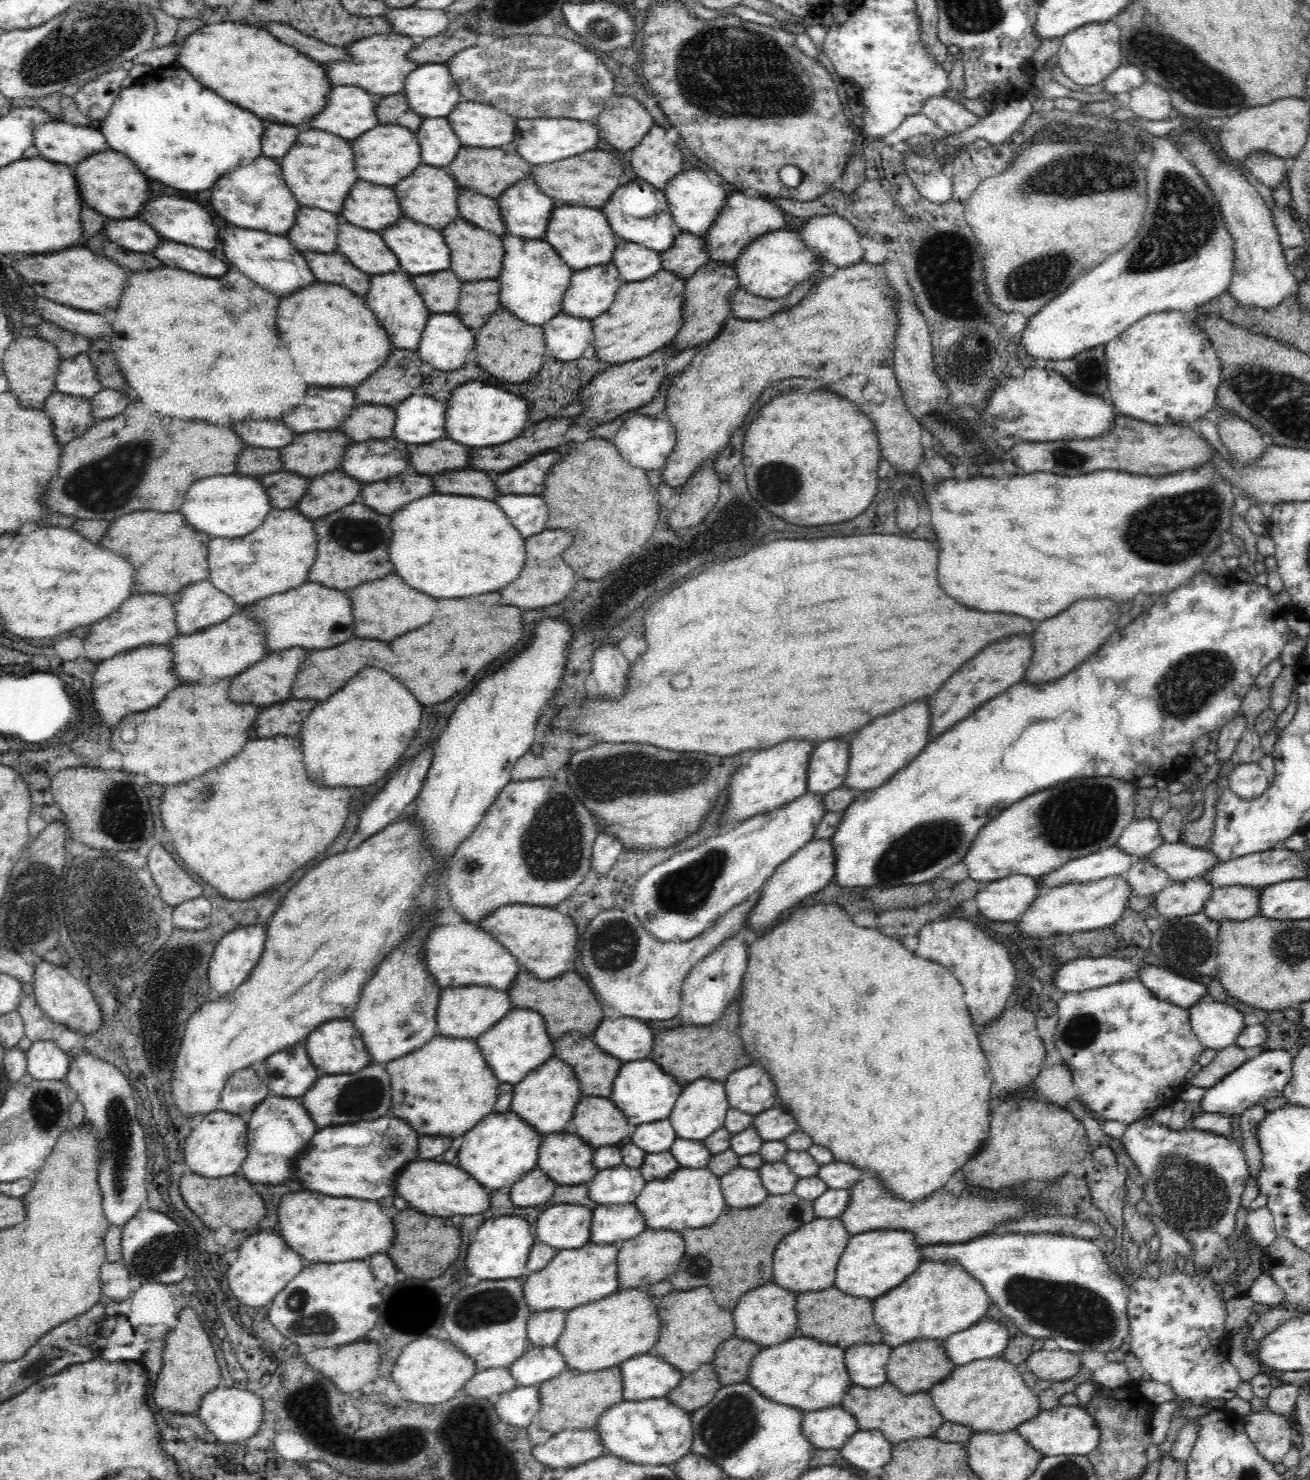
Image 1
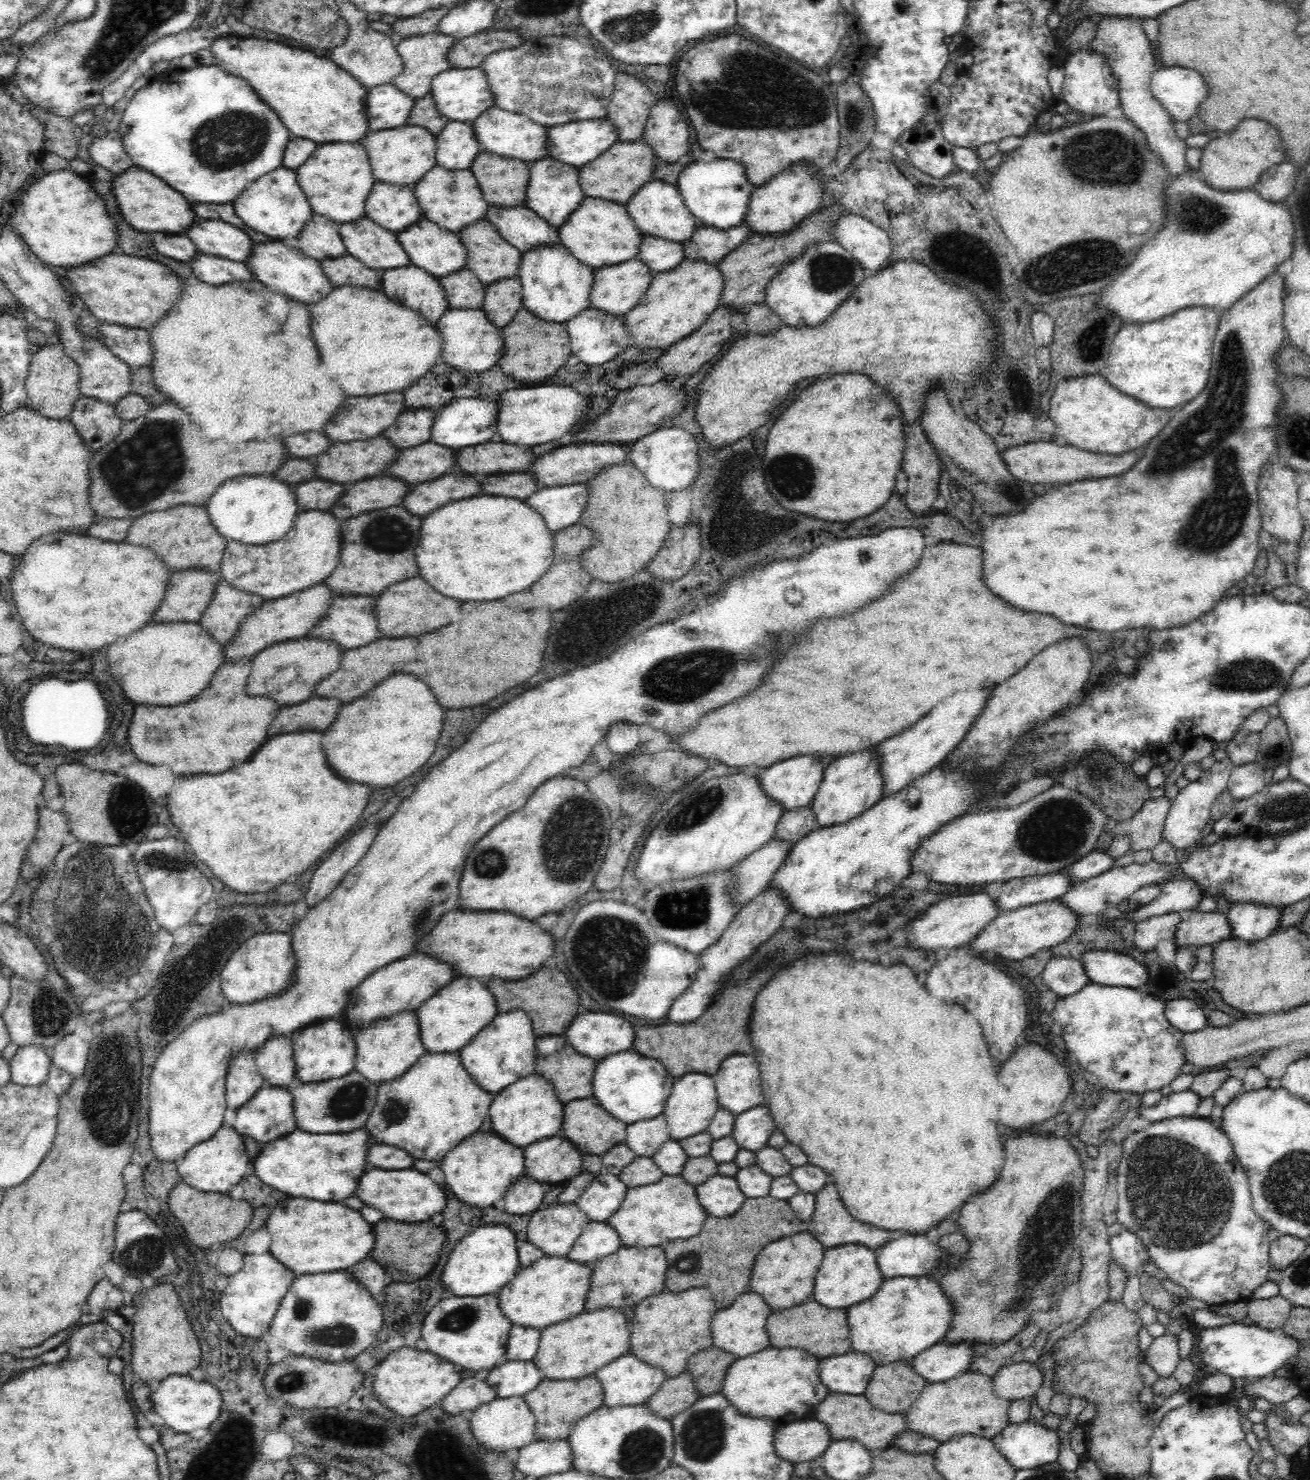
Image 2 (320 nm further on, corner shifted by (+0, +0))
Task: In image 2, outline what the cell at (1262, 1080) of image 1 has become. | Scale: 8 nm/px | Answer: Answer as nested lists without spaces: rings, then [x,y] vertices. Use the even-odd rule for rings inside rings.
[[[1187,1089],[1183,1092],[1163,1095],[1154,1106],[1145,1106],[1142,1103],[1138,1108],[1138,1117],[1150,1122],[1160,1122],[1165,1118],[1194,1117],[1196,1106],[1200,1102],[1198,1093]]]

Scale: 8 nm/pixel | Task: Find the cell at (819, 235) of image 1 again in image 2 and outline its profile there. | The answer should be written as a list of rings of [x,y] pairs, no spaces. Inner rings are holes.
[[[852,213],[842,215],[833,228],[840,243],[868,273],[877,273],[890,266],[892,243],[885,230],[874,222]]]

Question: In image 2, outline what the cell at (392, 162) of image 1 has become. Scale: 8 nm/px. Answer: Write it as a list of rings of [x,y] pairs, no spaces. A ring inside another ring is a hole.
[[[404,125],[388,130],[370,132],[362,144],[370,156],[374,178],[380,182],[400,182],[400,184],[416,184],[437,166],[436,137],[422,126]]]

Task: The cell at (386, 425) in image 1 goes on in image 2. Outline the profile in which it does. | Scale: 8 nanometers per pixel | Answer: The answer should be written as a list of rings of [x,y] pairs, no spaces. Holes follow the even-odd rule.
[[[410,409],[383,432],[396,448],[411,449],[431,440],[432,425],[436,411],[433,409]]]

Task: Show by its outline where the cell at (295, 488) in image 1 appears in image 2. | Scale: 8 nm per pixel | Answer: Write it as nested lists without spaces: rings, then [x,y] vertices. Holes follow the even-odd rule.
[[[314,478],[308,482],[293,487],[296,502],[303,511],[328,511],[338,502],[344,494],[346,486],[332,481]]]

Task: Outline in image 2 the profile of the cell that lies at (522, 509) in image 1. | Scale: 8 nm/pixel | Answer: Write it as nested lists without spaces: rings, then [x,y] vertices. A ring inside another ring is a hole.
[[[572,483],[540,488],[525,501],[542,515],[546,526],[557,533],[579,522],[588,499],[587,483]]]

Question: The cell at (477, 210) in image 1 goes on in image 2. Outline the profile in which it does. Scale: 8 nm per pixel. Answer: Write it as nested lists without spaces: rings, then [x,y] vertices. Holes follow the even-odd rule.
[[[490,205],[487,217],[496,224],[502,238],[522,253],[561,242],[559,229],[526,206],[500,208]]]

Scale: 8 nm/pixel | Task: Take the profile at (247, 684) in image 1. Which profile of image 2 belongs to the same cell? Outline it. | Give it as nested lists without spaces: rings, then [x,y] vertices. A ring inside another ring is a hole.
[[[298,638],[260,650],[252,661],[252,674],[248,678],[248,696],[268,696],[278,704],[298,704],[312,698],[316,682],[328,678],[336,666],[340,666],[342,648],[332,640]]]

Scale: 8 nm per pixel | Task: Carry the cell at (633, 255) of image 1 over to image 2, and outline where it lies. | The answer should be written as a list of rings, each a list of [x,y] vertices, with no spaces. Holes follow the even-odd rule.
[[[645,235],[637,258],[655,274],[676,268],[685,259],[682,242]]]

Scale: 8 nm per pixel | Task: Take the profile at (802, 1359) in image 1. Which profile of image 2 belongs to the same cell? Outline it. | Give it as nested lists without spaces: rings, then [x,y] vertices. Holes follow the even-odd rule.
[[[769,1347],[732,1362],[726,1368],[720,1393],[730,1405],[736,1407],[738,1413],[752,1418],[768,1419],[774,1423],[776,1429],[796,1421],[804,1421],[830,1393],[818,1377],[818,1362],[818,1358],[804,1350],[785,1348],[778,1349],[778,1354],[776,1354],[776,1349]]]

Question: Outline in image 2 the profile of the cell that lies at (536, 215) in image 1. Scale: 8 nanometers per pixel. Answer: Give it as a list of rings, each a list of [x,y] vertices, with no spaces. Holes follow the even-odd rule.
[[[548,156],[542,160],[534,161],[530,171],[527,186],[527,198],[524,206],[533,210],[548,224],[561,227],[570,218],[573,210],[576,210],[584,200],[585,194],[579,183],[580,168],[564,164]]]

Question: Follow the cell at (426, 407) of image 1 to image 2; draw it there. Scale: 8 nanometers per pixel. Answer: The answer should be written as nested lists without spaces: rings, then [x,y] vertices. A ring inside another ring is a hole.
[[[458,398],[449,402],[443,407],[437,408],[435,421],[432,425],[431,440],[440,446],[460,449],[470,445],[479,445],[480,443],[496,440],[502,441],[497,434],[497,418],[499,415],[499,406],[496,400],[479,398]]]

